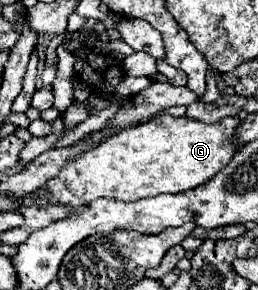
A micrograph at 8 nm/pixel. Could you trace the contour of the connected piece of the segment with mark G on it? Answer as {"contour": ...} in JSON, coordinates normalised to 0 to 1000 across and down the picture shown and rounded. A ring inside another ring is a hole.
{"contour":[[[620,400],[605,414],[558,421],[527,441],[488,441],[442,469],[419,469],[403,497],[380,497],[372,510],[349,510],[341,524],[310,524],[310,538],[287,538],[233,579],[225,607],[186,621],[171,655],[186,662],[186,697],[194,703],[248,703],[271,717],[318,717],[349,703],[372,683],[434,683],[465,697],[519,697],[543,683],[574,676],[612,676],[636,662],[690,669],[713,655],[744,655],[791,628],[806,628],[845,586],[860,586],[907,524],[922,510],[899,503],[891,476],[915,448],[930,414],[907,407],[868,407],[837,428],[791,428],[767,414],[721,414],[721,407],[674,407],[674,400]]]}

